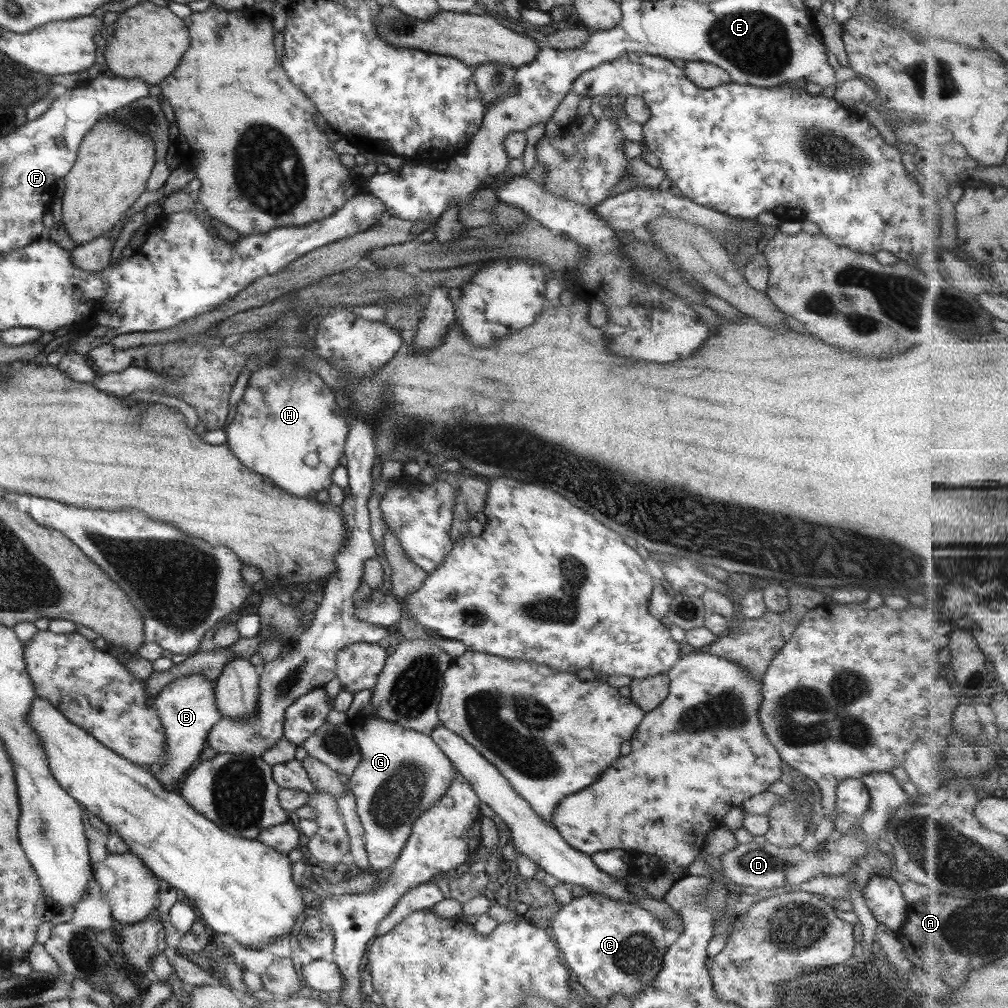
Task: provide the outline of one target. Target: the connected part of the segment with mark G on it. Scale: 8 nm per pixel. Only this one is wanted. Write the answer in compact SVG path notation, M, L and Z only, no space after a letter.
M369 710L347 719L347 725L360 754L359 762L347 777L348 787L354 797L356 815L364 830L364 849L370 870L381 871L396 861L415 820L447 793L454 777L454 768L428 734L370 715Z

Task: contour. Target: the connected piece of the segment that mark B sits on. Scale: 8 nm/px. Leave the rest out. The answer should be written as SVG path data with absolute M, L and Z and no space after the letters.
M202 674L185 675L165 685L150 703L160 718L166 742L166 760L156 770L159 772L156 777L165 784L175 782L194 760L198 760L205 747L207 733L222 717L216 707L215 691L211 688L211 681L203 678Z

